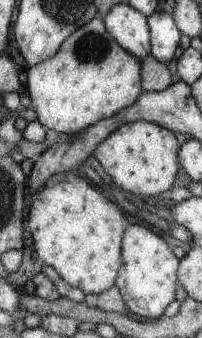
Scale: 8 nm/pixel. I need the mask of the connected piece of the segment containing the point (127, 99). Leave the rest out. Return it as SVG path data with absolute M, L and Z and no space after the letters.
M94 17L73 32L60 47L60 51L48 60L31 66L27 71L27 91L35 107L38 121L48 129L57 133L77 133L99 120L110 118L120 109L133 105L141 93L141 62L137 56L129 53L108 32L103 18Z

